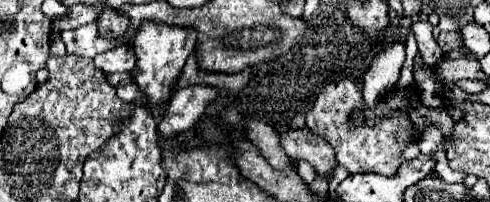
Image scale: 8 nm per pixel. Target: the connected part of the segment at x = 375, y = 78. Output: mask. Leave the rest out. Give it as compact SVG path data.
M393 42L387 44L381 52L375 54L375 58L371 60L367 72L365 72L365 86L363 86L363 96L369 108L373 108L373 104L387 94L387 90L391 90L397 80L399 80L399 72L401 66L405 62L405 44L403 42Z

